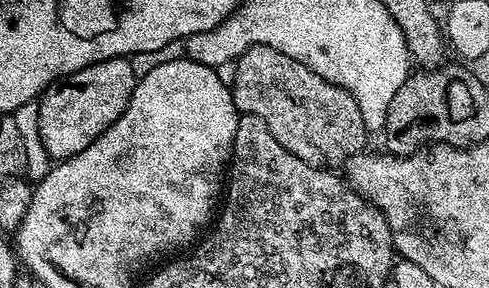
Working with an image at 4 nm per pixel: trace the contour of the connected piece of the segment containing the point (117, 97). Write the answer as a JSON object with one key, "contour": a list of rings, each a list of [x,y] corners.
{"contour":[[[111,57],[79,67],[71,75],[62,76],[58,82],[46,88],[37,100],[38,132],[40,133],[40,141],[44,145],[46,154],[54,161],[58,161],[58,159],[69,161],[77,159],[83,153],[89,152],[109,132],[110,126],[117,121],[120,113],[126,111],[127,105],[134,98],[135,86],[136,77],[132,73],[132,65],[129,58]]]}

